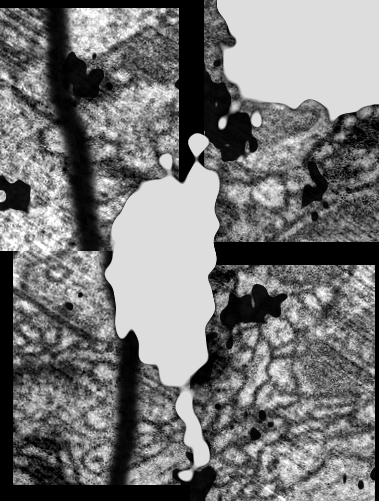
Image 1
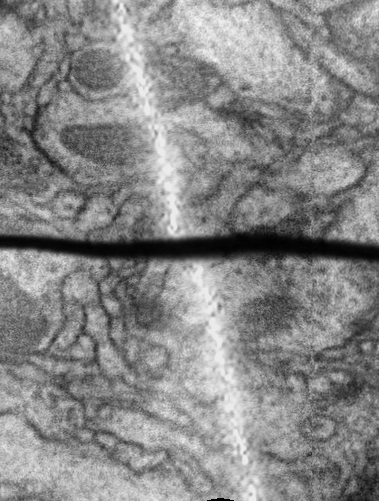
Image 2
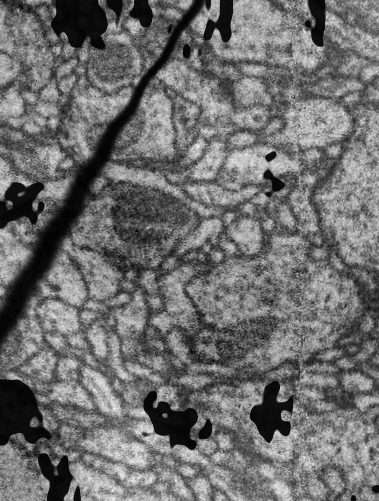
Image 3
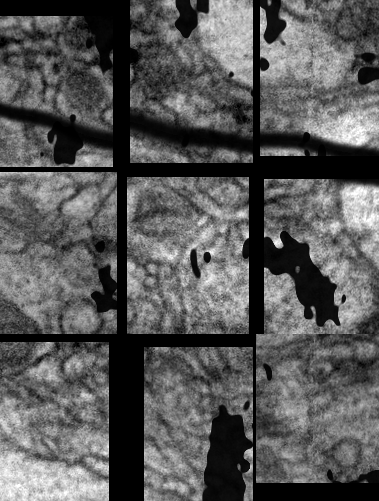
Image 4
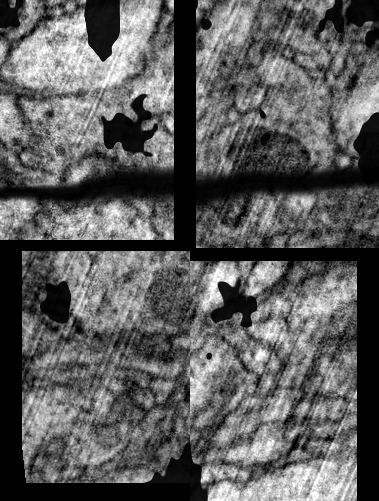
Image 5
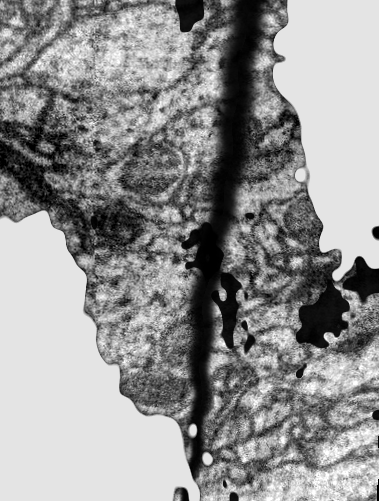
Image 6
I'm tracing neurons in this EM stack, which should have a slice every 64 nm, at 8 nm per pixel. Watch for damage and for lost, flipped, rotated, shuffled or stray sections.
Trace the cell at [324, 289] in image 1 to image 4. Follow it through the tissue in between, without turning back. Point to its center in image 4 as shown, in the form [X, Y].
[43, 249]

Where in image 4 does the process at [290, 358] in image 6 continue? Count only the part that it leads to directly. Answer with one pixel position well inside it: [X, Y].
[78, 320]

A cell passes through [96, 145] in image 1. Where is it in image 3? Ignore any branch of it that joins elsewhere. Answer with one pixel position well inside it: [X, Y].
[206, 169]

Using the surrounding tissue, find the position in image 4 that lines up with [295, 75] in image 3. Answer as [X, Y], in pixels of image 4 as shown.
[314, 90]

